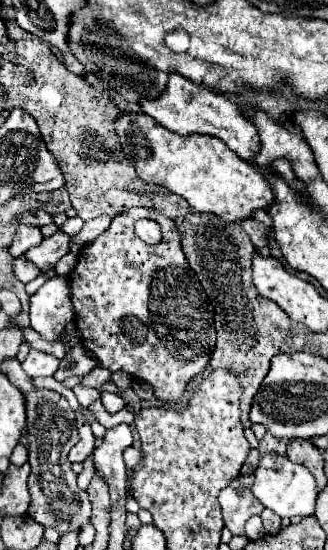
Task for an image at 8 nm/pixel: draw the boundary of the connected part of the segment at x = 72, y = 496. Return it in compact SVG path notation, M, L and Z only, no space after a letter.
M33 390L25 394L27 402L27 434L29 434L29 516L43 526L55 528L61 534L67 534L75 528L83 528L89 524L91 504L87 492L79 490L77 474L71 470L71 462L67 458L69 450L79 442L75 412L67 404L67 400L53 390Z

